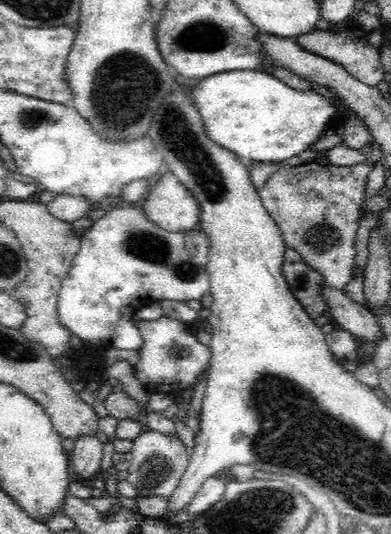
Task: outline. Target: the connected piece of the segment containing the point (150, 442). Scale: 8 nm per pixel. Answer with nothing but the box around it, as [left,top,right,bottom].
[125,428,191,499]

